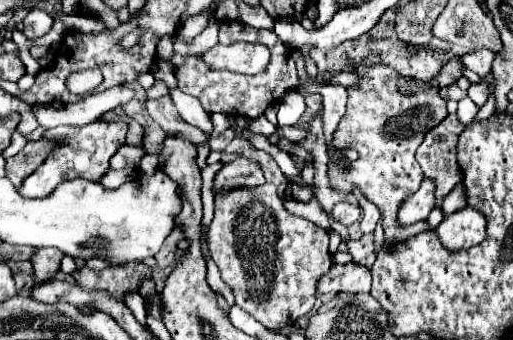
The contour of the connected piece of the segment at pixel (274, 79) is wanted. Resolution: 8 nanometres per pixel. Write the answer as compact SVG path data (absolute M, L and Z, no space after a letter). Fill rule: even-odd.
M220 21L220 43L234 43L234 41L250 41L250 43L262 43L270 49L270 63L268 67L258 75L238 75L230 71L214 71L206 67L206 63L200 57L186 57L186 61L176 69L178 89L196 97L208 115L212 113L238 113L248 119L260 117L272 103L280 101L284 93L296 89L300 85L294 59L288 55L286 45L278 39L274 31L264 29L252 29L248 25L240 25L240 21Z

